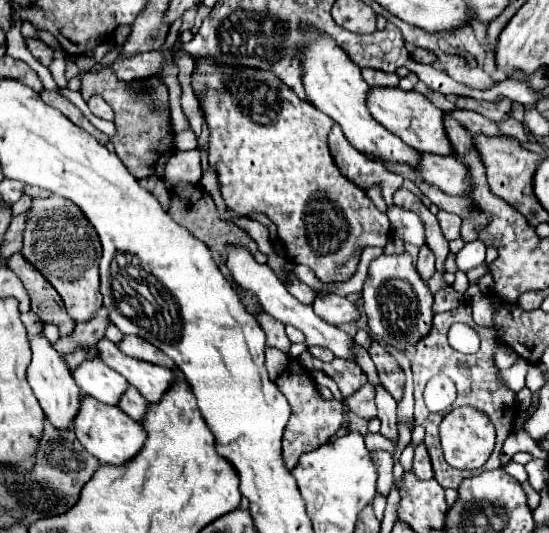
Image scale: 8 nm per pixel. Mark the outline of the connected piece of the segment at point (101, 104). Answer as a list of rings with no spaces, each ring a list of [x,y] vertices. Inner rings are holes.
[[[100,96],[90,98],[88,106],[90,106],[90,110],[92,110],[92,114],[94,114],[94,116],[104,118],[104,120],[112,120],[112,108],[110,108],[110,106],[100,98]]]

